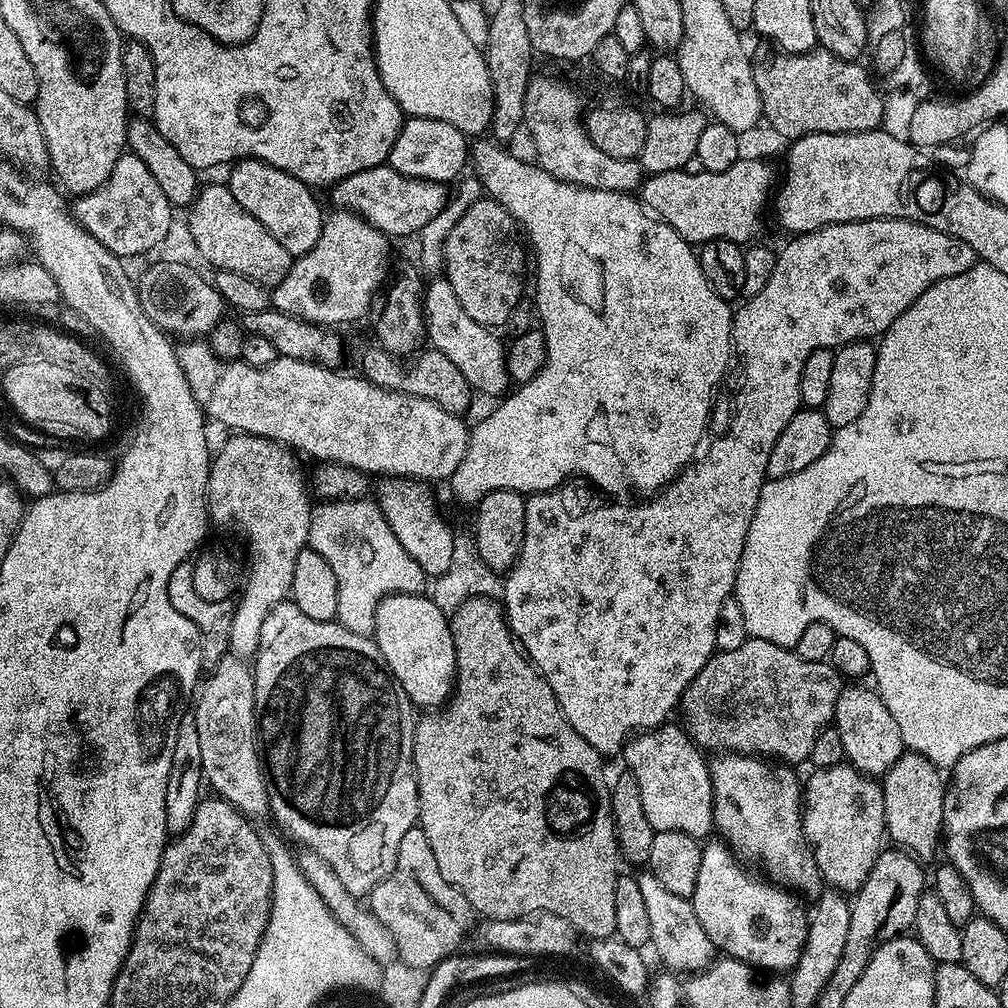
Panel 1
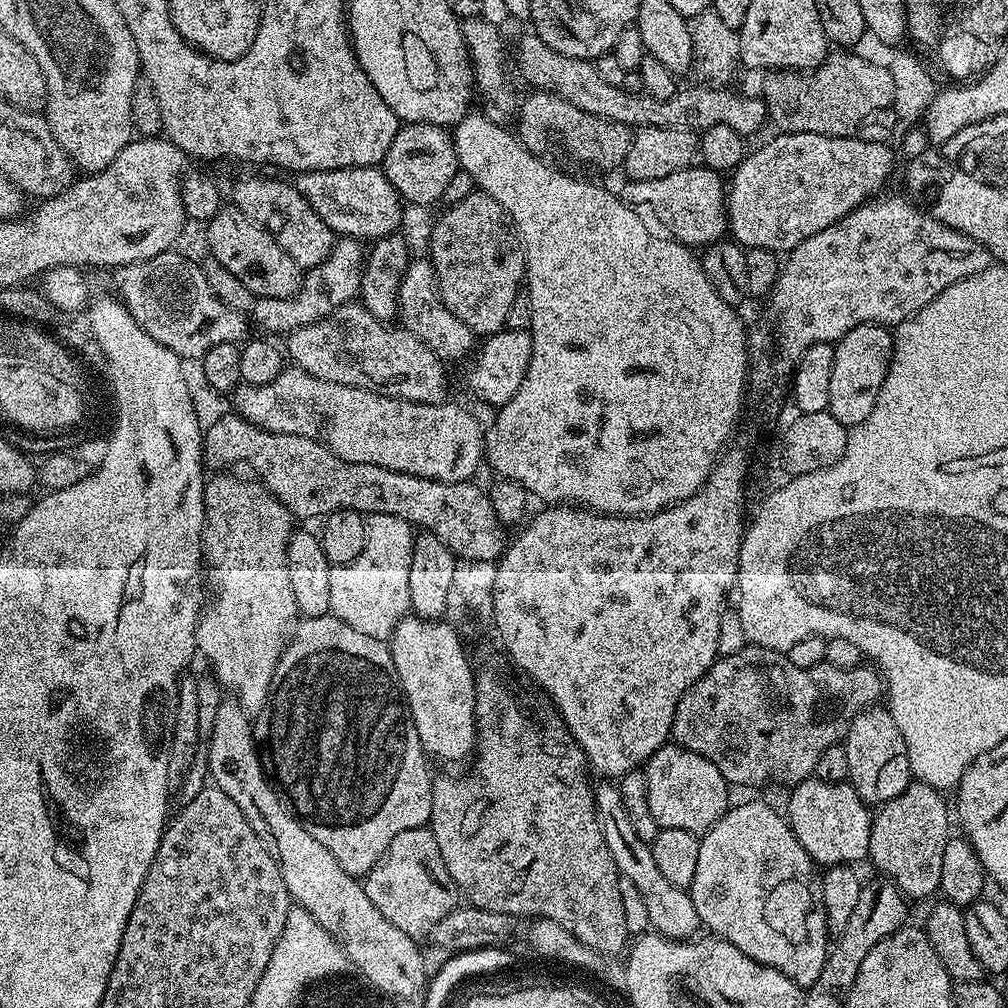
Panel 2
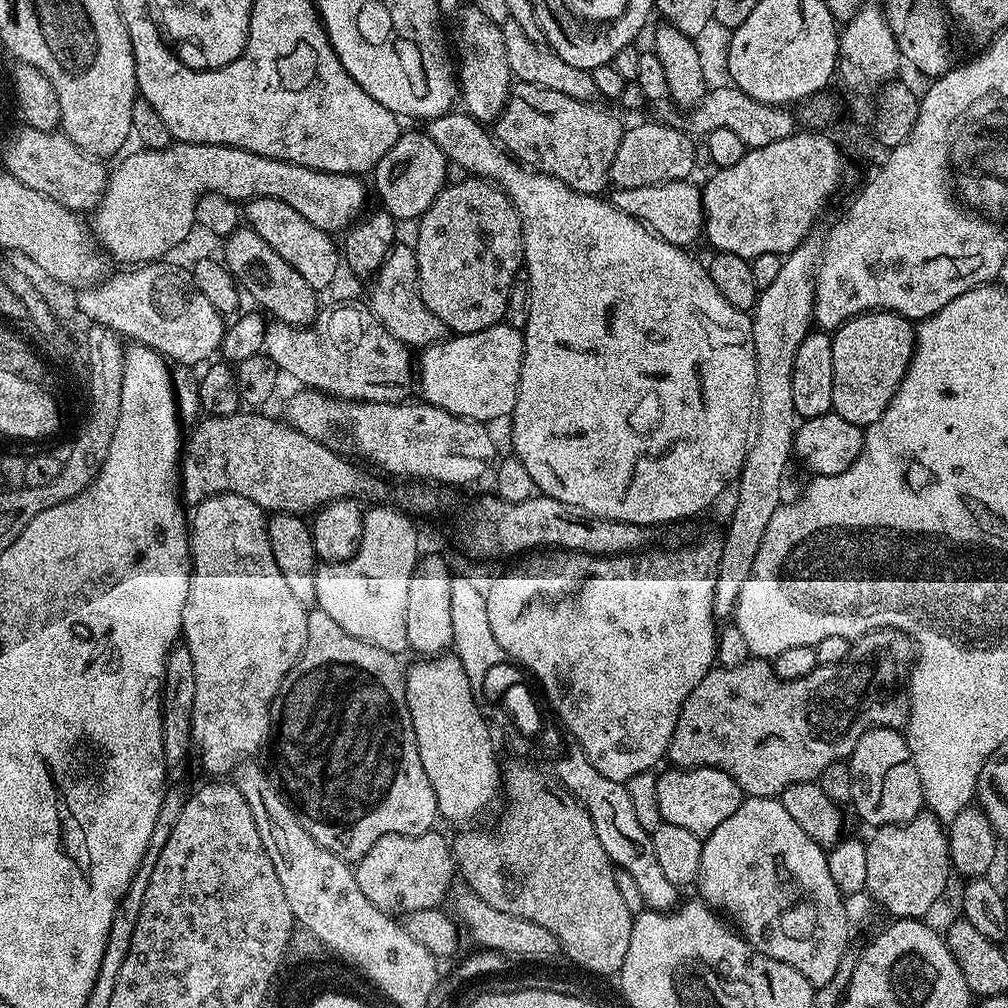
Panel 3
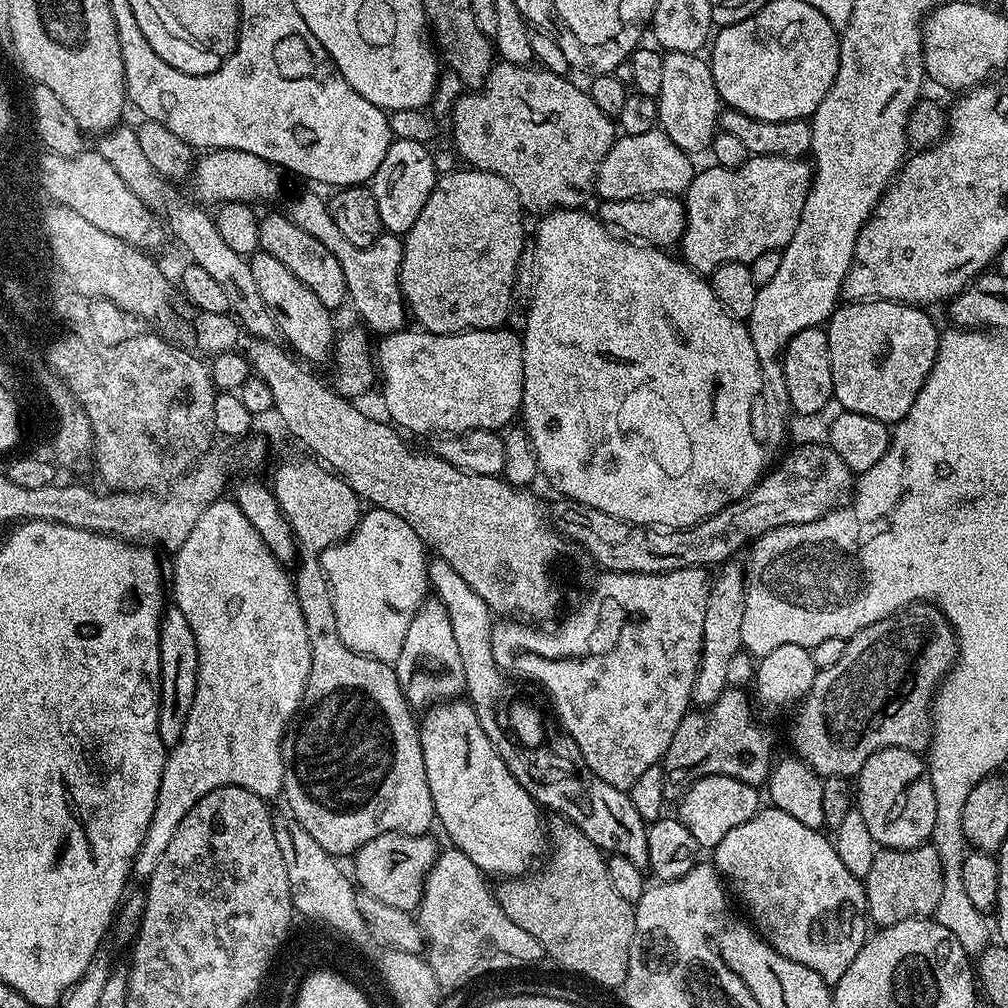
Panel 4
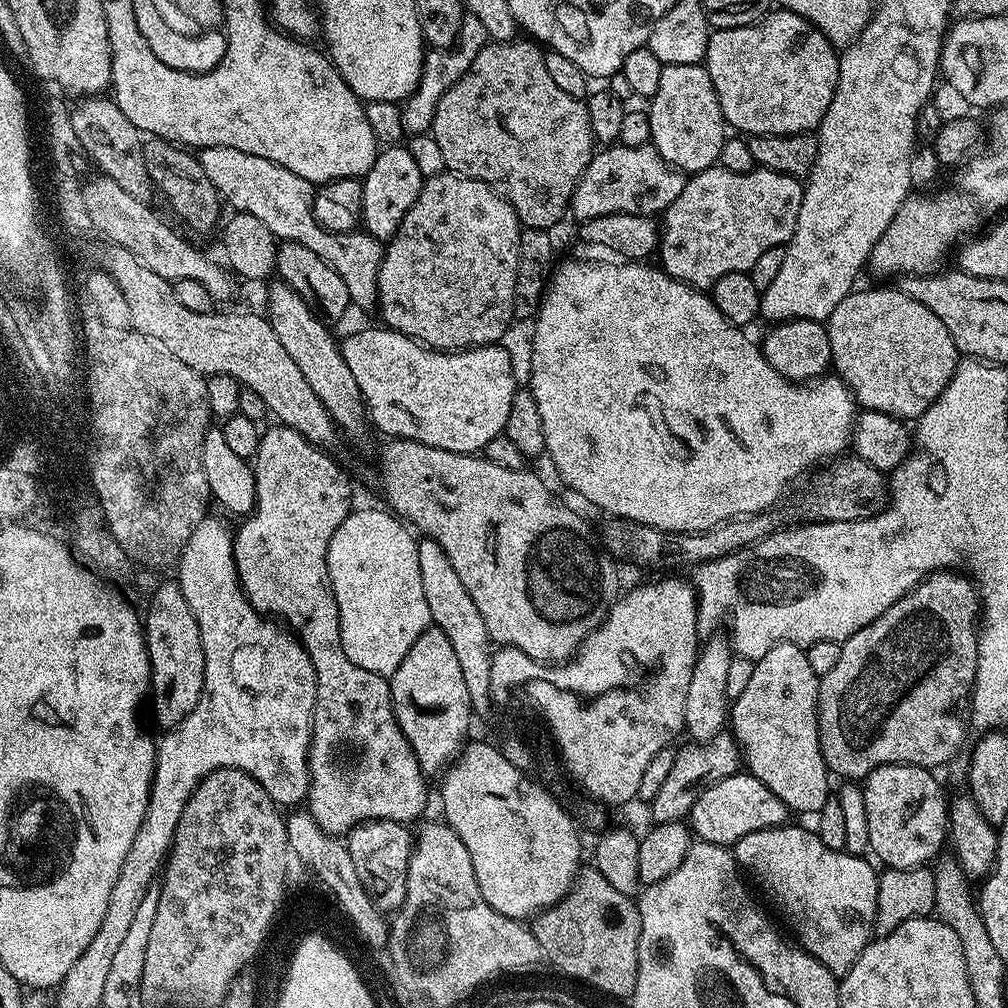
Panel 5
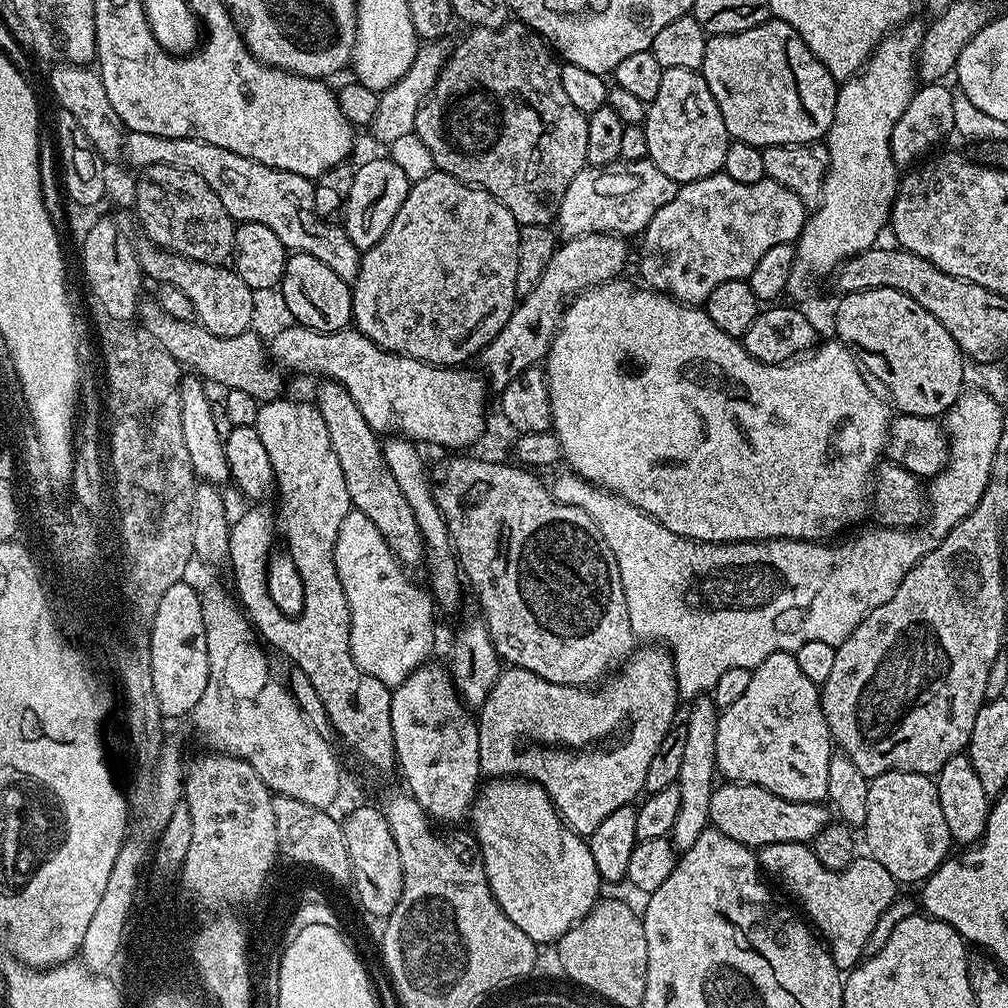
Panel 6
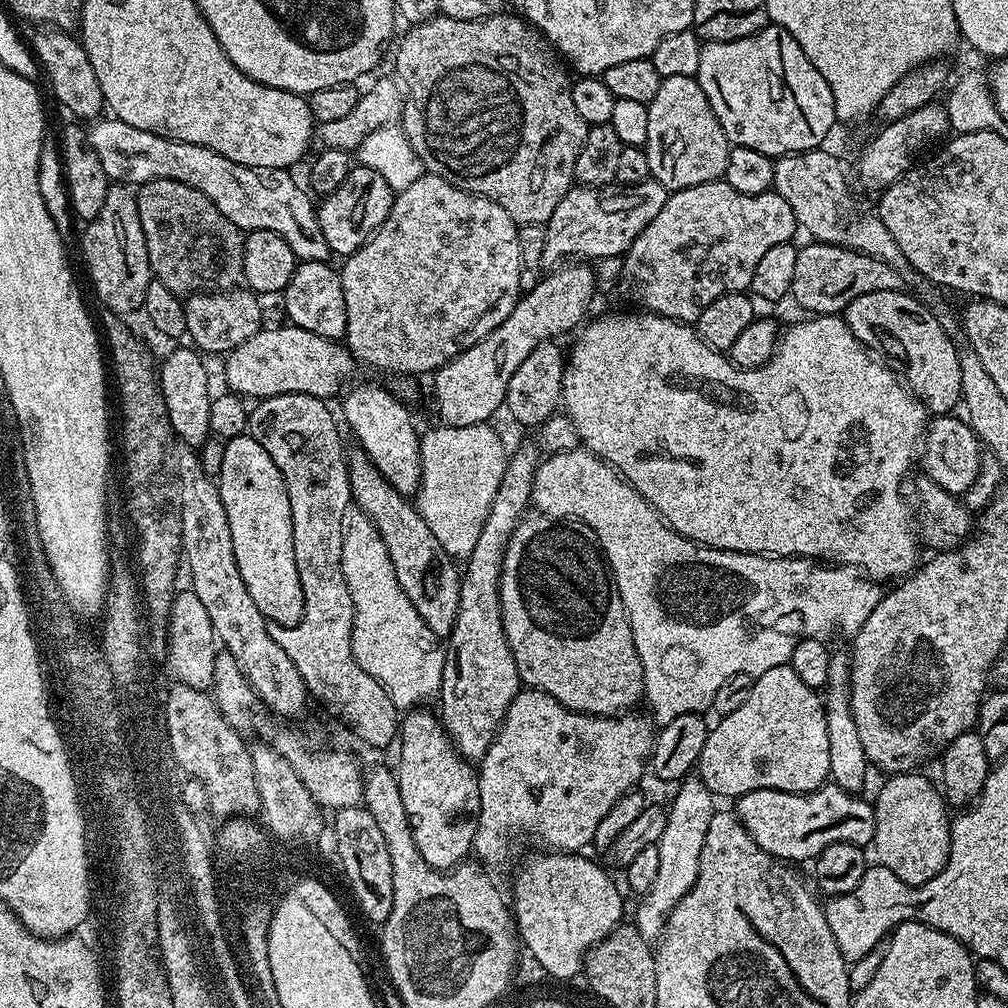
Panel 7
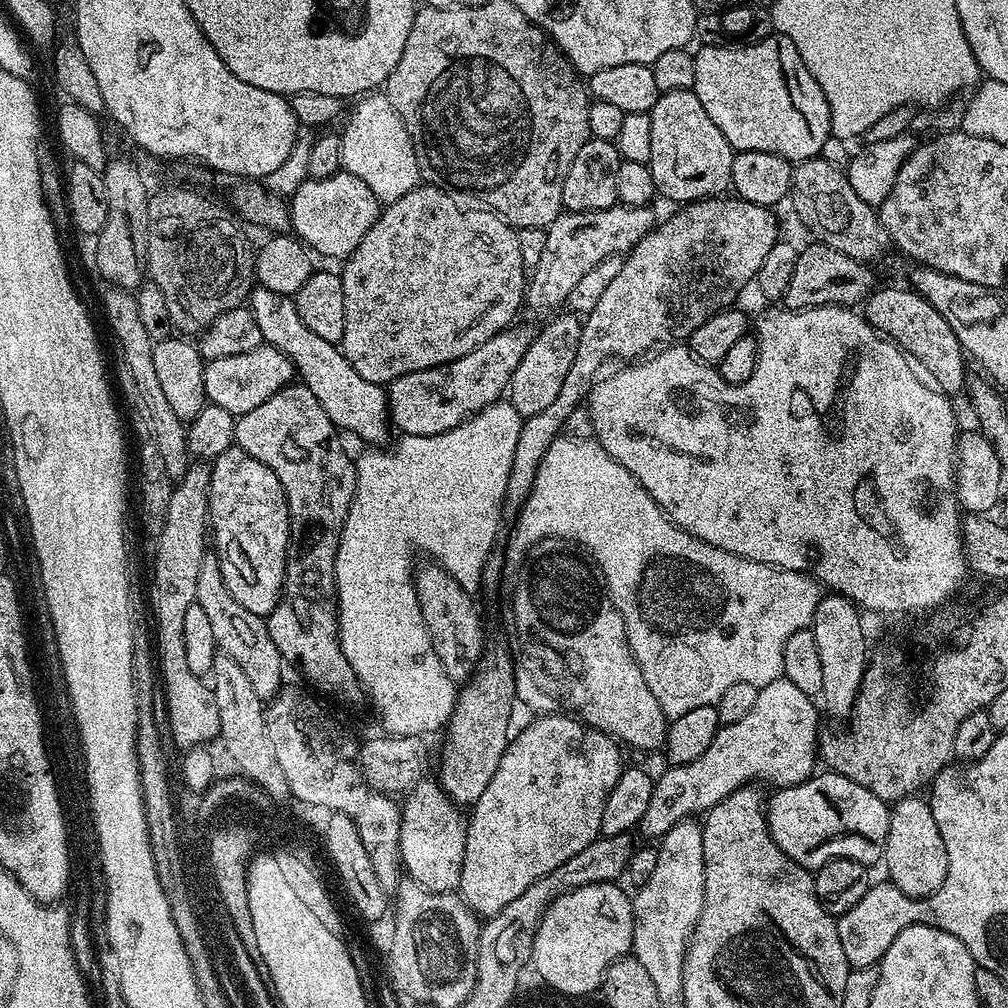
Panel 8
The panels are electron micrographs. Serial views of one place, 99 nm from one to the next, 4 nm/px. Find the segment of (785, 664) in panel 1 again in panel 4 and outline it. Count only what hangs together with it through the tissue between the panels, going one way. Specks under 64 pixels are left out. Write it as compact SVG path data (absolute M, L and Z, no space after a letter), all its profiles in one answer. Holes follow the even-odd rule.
M909 604L900 612L895 612L894 615L887 616L886 619L874 622L870 626L860 629L859 632L855 632L853 636L848 637L845 643L842 659L834 666L817 671L814 686L810 686L810 690L795 709L796 717L792 720L793 749L791 748L791 751L804 763L809 764L813 772L821 778L826 776L855 778L862 770L862 766L866 766L866 758L870 758L870 754L883 748L905 748L911 752L923 753L932 743L932 702L936 689L939 688L940 681L952 671L956 663L957 651L956 631L952 629L952 623L933 604ZM729 686L713 704L703 710L690 710L678 722L674 738L666 750L662 767L669 797L676 798L693 780L704 776L729 776L757 786L763 785L772 770L772 740L768 732L752 717L753 701L743 687Z

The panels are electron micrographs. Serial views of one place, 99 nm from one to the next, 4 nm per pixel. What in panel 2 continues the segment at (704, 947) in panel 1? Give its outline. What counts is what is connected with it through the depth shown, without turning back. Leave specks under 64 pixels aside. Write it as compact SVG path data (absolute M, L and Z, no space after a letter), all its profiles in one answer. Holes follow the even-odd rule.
M612 782L600 783L594 788L596 815L600 817L600 829L604 832L606 846L620 875L630 878L630 882L634 882L638 889L638 894L642 894L642 902L646 902L646 911L650 914L651 927L659 935L668 936L671 940L695 937L701 931L702 925L698 918L698 910L694 910L691 891L674 886L658 871L649 841L638 838L638 832L630 822L630 814L626 814L626 806L622 806L619 787Z

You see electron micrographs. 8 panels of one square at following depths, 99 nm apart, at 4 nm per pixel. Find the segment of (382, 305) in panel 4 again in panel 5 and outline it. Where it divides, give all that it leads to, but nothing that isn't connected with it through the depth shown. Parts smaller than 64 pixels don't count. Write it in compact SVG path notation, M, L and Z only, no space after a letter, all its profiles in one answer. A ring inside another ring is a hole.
M210 146L199 149L198 159L206 178L216 187L216 191L229 209L246 214L254 214L265 224L266 230L274 233L277 241L302 242L322 258L346 282L352 304L360 308L375 309L378 304L378 270L380 259L384 256L381 241L375 240L363 230L355 232L331 232L326 230L314 218L312 197L314 185L306 178L298 178L286 166L278 166L266 158L234 150L230 146Z

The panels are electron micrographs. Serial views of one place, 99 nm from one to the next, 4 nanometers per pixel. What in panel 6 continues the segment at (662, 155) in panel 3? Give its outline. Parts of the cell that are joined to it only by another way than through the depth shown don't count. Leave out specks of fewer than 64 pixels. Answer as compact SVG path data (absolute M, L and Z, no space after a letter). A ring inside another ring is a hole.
M649 159L620 160L615 164L607 164L605 168L585 166L581 172L574 174L574 182L570 182L562 198L562 206L555 219L555 223L560 224L559 235L571 238L610 232L625 238L635 237L643 233L650 218L654 218L654 214L658 214L658 210L662 210L670 198L674 198L677 187Z

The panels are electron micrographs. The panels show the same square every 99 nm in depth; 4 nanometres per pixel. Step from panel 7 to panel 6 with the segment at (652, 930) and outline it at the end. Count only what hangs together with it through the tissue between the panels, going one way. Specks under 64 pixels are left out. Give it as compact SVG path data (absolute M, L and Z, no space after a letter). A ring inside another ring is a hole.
M705 694L691 701L688 712L688 721L683 721L682 727L686 730L686 747L682 753L682 770L678 787L680 790L680 805L678 818L674 822L670 839L677 849L683 850L694 846L698 834L703 828L709 827L710 798L714 781L717 779L716 755L714 754L714 738L716 737L716 717L718 709L711 695Z

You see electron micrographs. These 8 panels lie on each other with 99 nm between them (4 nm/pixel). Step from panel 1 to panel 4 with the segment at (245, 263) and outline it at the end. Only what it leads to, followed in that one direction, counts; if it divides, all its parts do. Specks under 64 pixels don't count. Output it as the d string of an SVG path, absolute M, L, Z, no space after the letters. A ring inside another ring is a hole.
M255 251L250 257L254 282L258 285L258 294L262 294L262 302L270 309L276 318L279 335L284 335L284 340L289 349L301 361L320 364L329 359L334 348L334 331L332 332L333 313L310 290L310 286L302 286L278 258L262 251ZM308 360L313 360L308 361ZM316 363L316 364L315 364Z

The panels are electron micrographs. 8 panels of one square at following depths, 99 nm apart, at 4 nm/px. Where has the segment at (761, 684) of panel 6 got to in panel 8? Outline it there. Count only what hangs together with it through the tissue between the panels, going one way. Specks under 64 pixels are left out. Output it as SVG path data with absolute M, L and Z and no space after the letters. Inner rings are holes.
M783 678L770 682L760 689L754 706L750 706L743 718L723 725L714 734L714 742L710 742L699 758L665 767L665 772L655 777L654 794L650 794L650 806L642 814L638 832L653 838L664 836L670 826L695 817L695 812L707 813L722 798L734 794L734 790L757 782L772 784L773 789L806 782L818 768L818 741L822 731L819 715L817 701L802 694L794 682Z

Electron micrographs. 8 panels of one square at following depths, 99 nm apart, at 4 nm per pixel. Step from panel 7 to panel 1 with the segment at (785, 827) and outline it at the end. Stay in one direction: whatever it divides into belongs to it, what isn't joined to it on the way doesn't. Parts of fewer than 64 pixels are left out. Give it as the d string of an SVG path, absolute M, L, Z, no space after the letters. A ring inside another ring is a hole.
M665 722L661 724L659 728L653 728L647 732L641 732L633 736L624 746L622 759L628 763L625 764L627 771L632 772L634 778L638 778L638 786L642 789L642 810L646 810L646 819L649 820L650 826L656 832L681 832L690 838L703 841L705 839L704 835L706 835L708 831L711 833L714 828L712 822L712 771L710 769L709 761L707 759L704 761L705 753L688 739L687 732L684 731L679 723L672 723L673 722Z

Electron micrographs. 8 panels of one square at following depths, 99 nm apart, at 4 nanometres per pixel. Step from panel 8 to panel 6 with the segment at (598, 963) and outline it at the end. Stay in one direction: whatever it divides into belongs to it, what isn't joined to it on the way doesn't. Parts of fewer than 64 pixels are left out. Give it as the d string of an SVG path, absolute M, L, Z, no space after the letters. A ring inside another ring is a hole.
M492 778L487 783L472 801L470 821L490 890L506 918L510 918L510 922L514 922L526 938L533 940L537 946L555 945L601 899L602 881L598 866L594 866L590 846L585 837L579 836L564 823L556 803L540 784L523 778Z

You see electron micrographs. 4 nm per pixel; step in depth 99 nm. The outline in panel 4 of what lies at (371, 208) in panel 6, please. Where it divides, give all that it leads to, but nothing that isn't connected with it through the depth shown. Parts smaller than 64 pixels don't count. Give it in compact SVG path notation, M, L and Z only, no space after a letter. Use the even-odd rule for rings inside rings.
M393 139L386 158L382 158L382 166L378 166L370 181L385 233L403 237L418 222L418 214L422 214L422 206L426 206L426 198L430 198L437 179L436 163L428 144Z

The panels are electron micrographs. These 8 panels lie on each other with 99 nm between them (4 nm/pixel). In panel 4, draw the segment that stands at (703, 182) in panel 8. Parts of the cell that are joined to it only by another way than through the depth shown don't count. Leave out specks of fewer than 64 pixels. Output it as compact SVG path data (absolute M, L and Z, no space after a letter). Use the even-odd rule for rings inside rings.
M664 52L662 62L662 90L658 97L660 105L659 127L678 146L689 154L707 153L715 138L722 101L714 86L712 65L695 52Z

